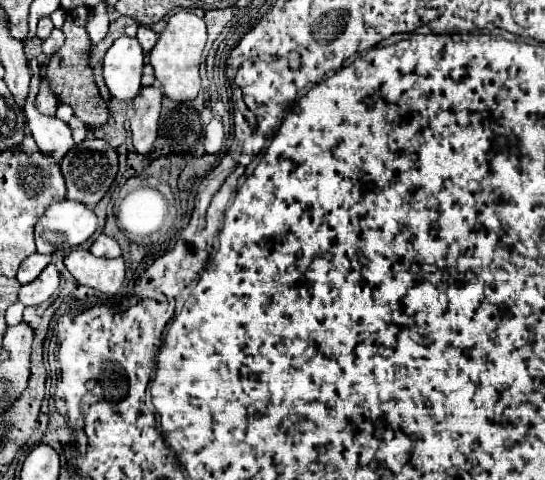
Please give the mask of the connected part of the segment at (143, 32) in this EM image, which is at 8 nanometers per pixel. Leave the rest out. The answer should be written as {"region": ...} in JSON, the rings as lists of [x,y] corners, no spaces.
{"region":[[[139,25],[137,39],[139,39],[139,43],[141,43],[143,51],[145,51],[145,53],[149,53],[149,51],[153,49],[153,45],[157,43],[157,33],[155,33],[151,27],[143,27],[143,25]]]}

